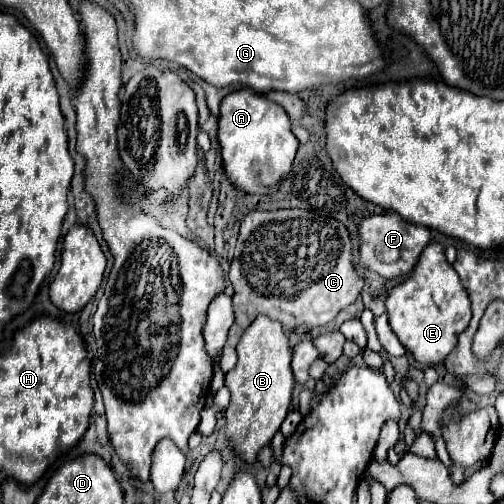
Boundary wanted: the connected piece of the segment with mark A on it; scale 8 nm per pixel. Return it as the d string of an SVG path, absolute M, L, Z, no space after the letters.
M253 89L233 91L221 101L217 139L225 175L237 189L251 195L273 195L279 189L291 171L299 145L291 133L291 119L285 109Z

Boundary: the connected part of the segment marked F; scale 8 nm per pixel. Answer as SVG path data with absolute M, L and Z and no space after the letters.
M383 213L383 215L371 215L363 219L361 223L361 251L357 259L357 267L363 271L377 271L385 279L395 279L407 275L415 263L425 245L429 245L429 229L421 225L413 225L397 213Z

